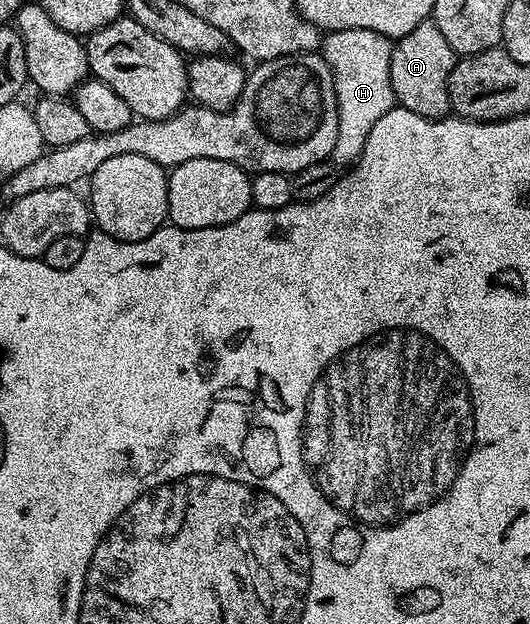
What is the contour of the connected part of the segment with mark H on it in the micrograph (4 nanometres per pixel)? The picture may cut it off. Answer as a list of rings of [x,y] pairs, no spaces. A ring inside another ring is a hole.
[[[343,30],[330,32],[324,37],[323,55],[333,71],[339,114],[339,134],[333,147],[332,163],[352,165],[361,155],[367,134],[371,134],[371,126],[395,107],[391,90],[392,53],[390,37],[371,30]]]

